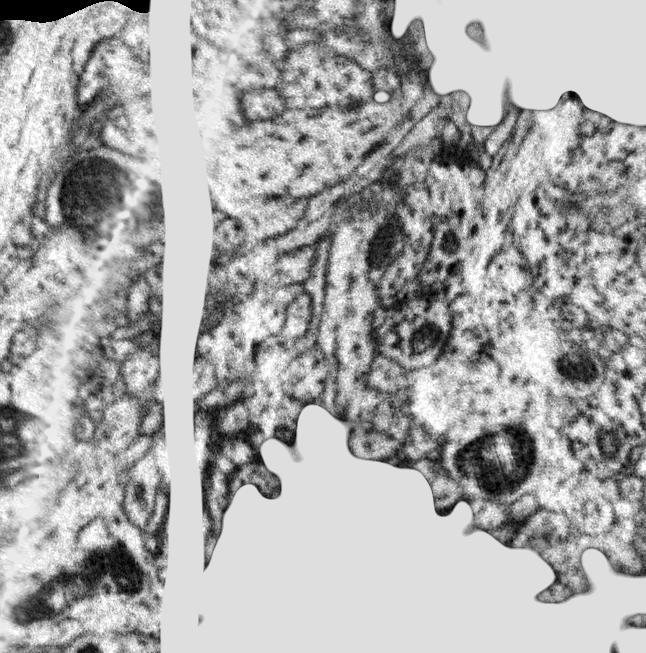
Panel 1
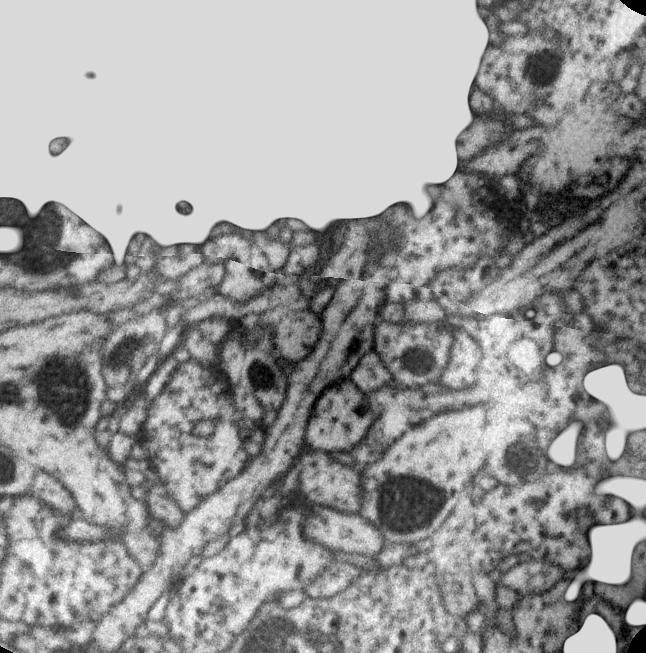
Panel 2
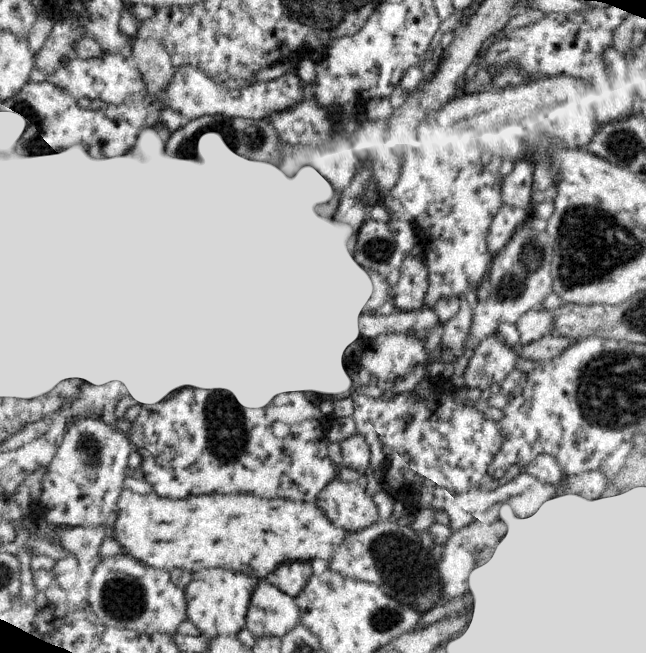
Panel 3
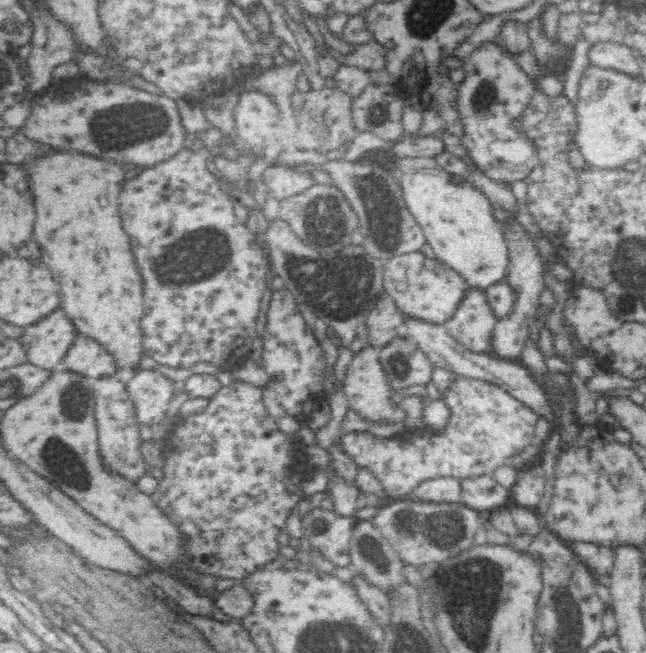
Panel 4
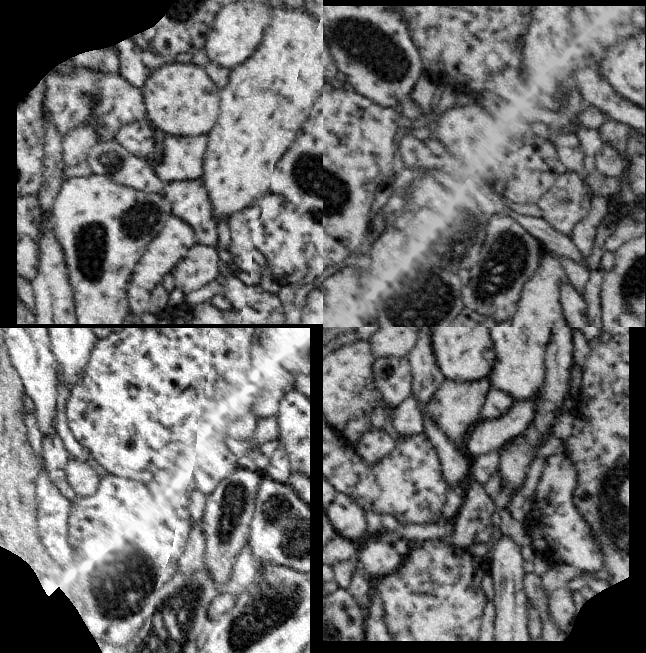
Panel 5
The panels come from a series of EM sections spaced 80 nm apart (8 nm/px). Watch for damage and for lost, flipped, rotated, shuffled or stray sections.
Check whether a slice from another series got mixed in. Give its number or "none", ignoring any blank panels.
none

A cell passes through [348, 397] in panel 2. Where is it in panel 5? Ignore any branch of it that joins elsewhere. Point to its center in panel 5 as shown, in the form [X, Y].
[460, 338]

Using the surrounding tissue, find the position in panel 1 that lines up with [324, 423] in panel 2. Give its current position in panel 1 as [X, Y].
[366, 442]

